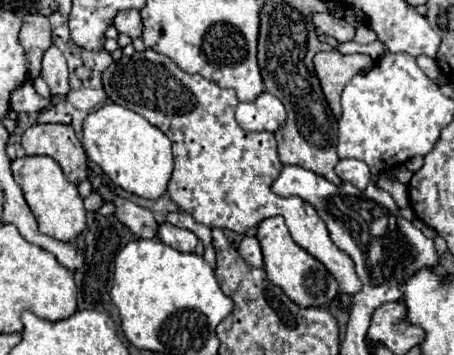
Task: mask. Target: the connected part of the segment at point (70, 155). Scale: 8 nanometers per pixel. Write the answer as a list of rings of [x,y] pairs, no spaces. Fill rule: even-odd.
[[[34,124],[22,134],[22,148],[28,156],[50,156],[54,158],[64,176],[72,184],[86,180],[88,158],[68,124]]]

